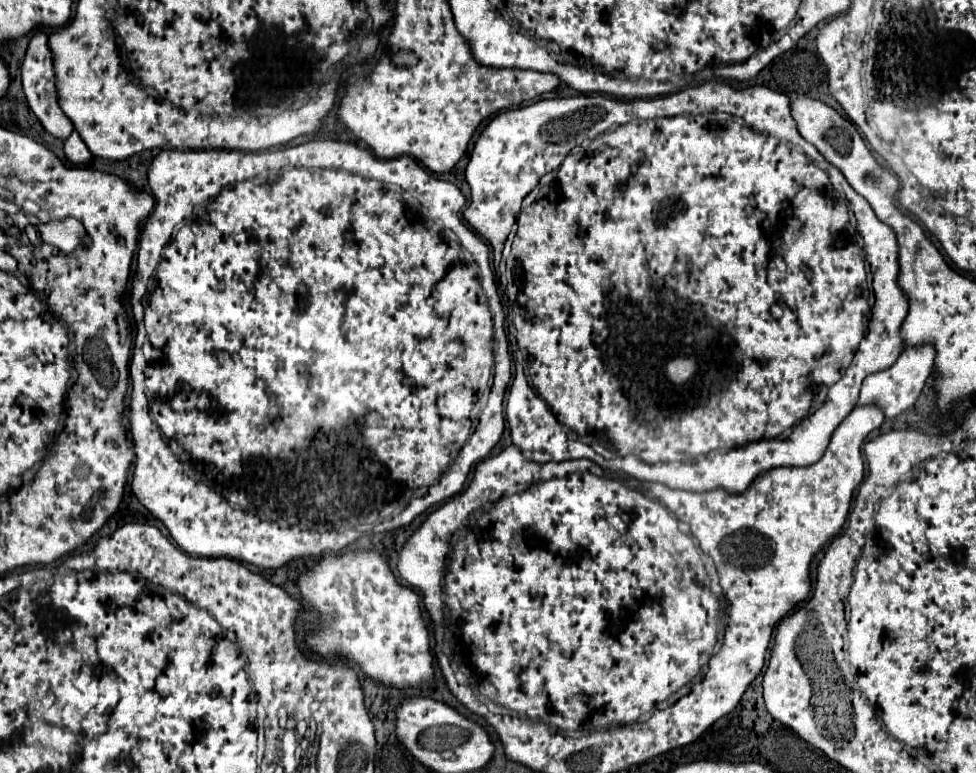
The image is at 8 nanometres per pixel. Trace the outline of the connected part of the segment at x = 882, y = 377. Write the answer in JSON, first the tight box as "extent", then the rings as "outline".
{"extent":[856,348,932,418],"outline":[[[920,348],[920,352],[902,352],[898,356],[898,360],[888,370],[882,370],[878,374],[870,374],[864,380],[856,406],[874,404],[884,412],[886,418],[894,418],[894,416],[902,414],[904,410],[908,410],[910,406],[914,406],[930,372],[932,372],[932,352],[928,352],[928,348]]]}

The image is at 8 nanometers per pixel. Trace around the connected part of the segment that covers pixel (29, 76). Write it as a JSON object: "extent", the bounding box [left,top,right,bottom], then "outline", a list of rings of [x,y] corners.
{"extent":[22,30,74,140],"outline":[[[38,30],[26,50],[26,58],[22,62],[22,86],[24,86],[24,94],[28,100],[30,110],[36,114],[36,118],[40,120],[40,124],[44,126],[44,130],[60,140],[66,140],[72,132],[74,132],[74,124],[70,122],[70,118],[62,112],[62,108],[58,108],[58,96],[56,96],[56,86],[54,86],[54,74],[52,74],[52,54],[48,52],[48,36]]]}

